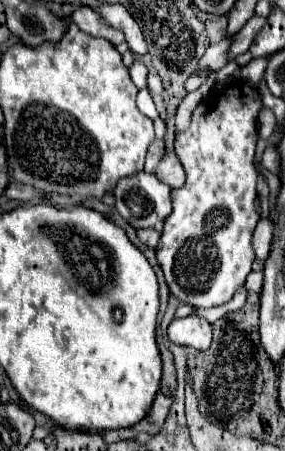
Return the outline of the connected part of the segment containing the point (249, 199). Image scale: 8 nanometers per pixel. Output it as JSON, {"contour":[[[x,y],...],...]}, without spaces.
{"contour":[[[236,79],[230,87],[226,87],[224,91],[220,93],[214,93],[214,95],[208,95],[206,99],[202,99],[194,111],[192,111],[192,117],[190,117],[190,125],[186,131],[182,133],[176,133],[176,141],[174,141],[174,151],[176,155],[180,157],[182,165],[184,165],[184,171],[186,171],[186,183],[180,187],[180,189],[172,189],[172,213],[164,219],[164,231],[160,235],[160,241],[158,241],[158,247],[156,247],[156,259],[164,271],[164,277],[166,277],[166,283],[170,287],[170,293],[174,297],[178,297],[180,301],[192,305],[192,307],[218,307],[218,305],[224,305],[232,299],[234,291],[240,289],[248,277],[248,273],[252,271],[252,261],[254,261],[254,251],[252,251],[252,233],[254,233],[254,227],[260,219],[260,215],[256,213],[256,181],[258,181],[258,173],[254,169],[254,149],[256,149],[256,141],[258,141],[258,115],[262,111],[262,99],[260,99],[260,93],[256,87],[252,87],[248,81],[244,79]]]}

